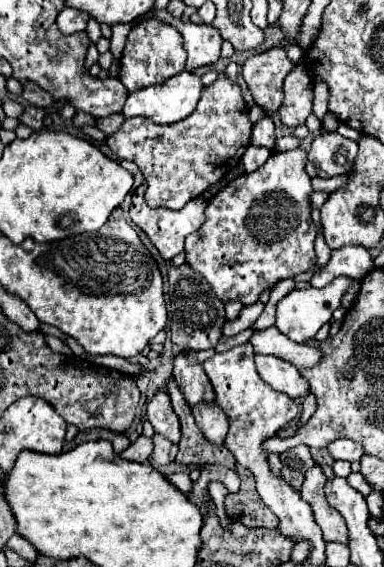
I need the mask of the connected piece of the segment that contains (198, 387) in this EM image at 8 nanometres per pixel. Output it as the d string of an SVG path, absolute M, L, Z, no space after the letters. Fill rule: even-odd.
M178 354L174 360L174 380L180 386L180 392L184 394L184 400L188 400L188 406L196 406L200 402L212 404L214 390L212 384L202 370L198 362L190 362L184 354Z

